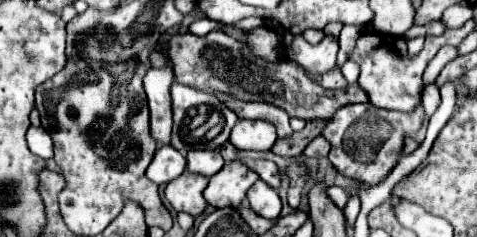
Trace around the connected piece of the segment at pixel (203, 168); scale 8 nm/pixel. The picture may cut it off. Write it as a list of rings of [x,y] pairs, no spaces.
[[[216,149],[188,151],[186,161],[188,161],[186,163],[186,171],[190,171],[190,173],[202,173],[206,177],[212,177],[224,165],[224,159],[222,159],[222,155]]]

